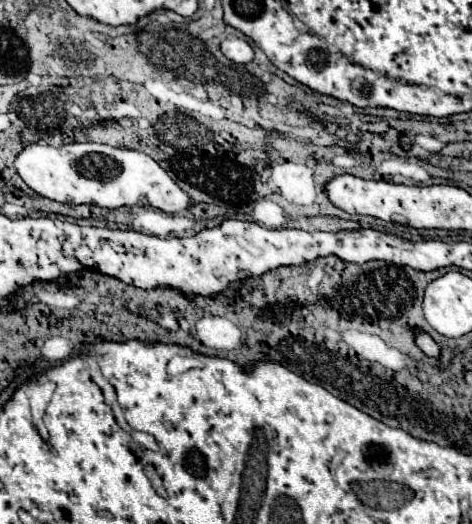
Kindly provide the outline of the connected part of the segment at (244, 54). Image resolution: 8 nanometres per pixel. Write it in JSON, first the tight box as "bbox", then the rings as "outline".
{"bbox":[221,36,253,64],"outline":[[[227,36],[223,42],[221,42],[221,52],[237,62],[237,64],[247,64],[253,60],[253,48],[247,40],[243,38],[237,38],[237,36]]]}

